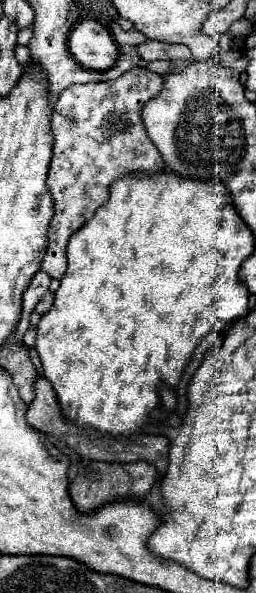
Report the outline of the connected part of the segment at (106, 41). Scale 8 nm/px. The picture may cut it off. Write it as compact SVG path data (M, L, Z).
M91 16L75 22L69 34L69 52L87 70L109 70L119 58L119 46L111 32Z

